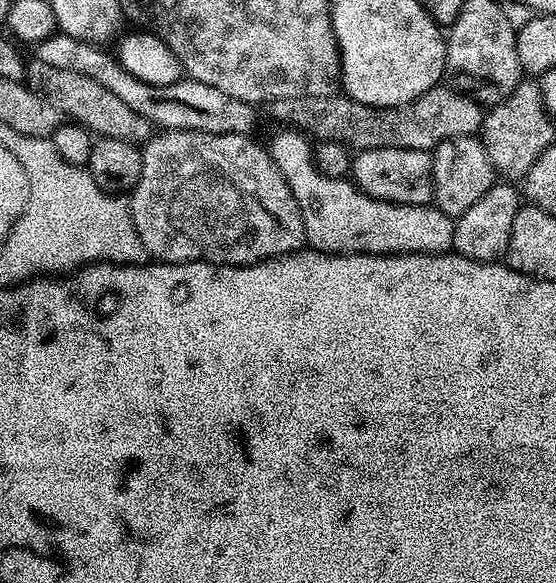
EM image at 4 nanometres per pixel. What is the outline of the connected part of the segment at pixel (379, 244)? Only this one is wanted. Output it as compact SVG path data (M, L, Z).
M281 130L273 140L271 155L301 211L305 239L310 249L330 254L368 254L370 256L435 256L453 248L454 217L443 214L432 203L389 204L367 196L348 179L336 180L319 174L313 161L310 141L296 130Z

